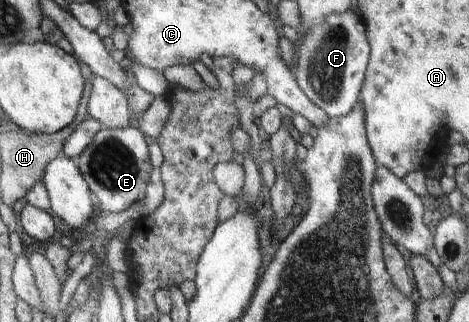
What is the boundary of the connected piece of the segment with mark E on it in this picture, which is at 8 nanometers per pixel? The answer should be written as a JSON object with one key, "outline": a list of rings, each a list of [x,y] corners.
{"outline":[[[88,119],[67,142],[66,156],[77,159],[103,212],[122,213],[146,200],[155,168],[147,136],[138,125],[128,129],[107,129],[97,119]]]}

